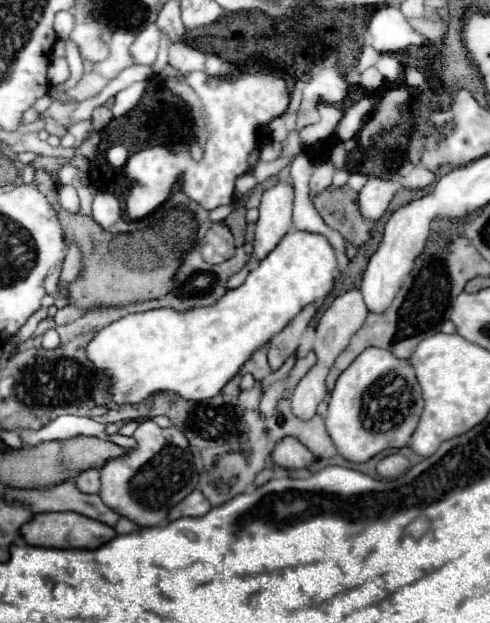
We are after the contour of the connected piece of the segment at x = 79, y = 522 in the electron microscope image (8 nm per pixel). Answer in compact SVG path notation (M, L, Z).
M39 513L33 521L25 523L21 529L23 539L29 545L37 547L55 547L55 549L99 549L101 545L109 543L117 533L113 527L89 519L79 513Z

